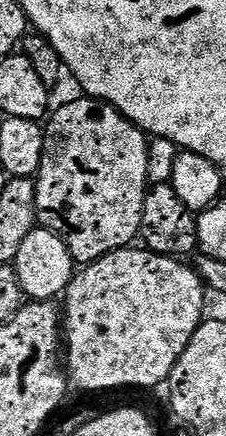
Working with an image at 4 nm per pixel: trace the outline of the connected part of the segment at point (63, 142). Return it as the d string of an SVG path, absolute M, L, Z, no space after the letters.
M81 99L70 100L63 108L55 107L45 121L44 154L34 186L34 210L37 223L55 232L68 246L72 259L85 266L139 239L150 179L150 146L146 133L111 104Z

